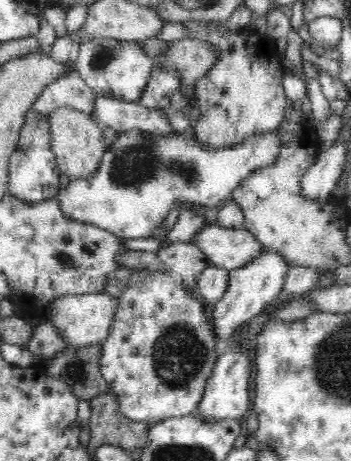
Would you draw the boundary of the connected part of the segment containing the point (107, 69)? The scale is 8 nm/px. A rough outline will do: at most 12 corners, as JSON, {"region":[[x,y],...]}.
{"region":[[86,40],[74,67],[101,96],[138,101],[155,62],[138,43]]}

